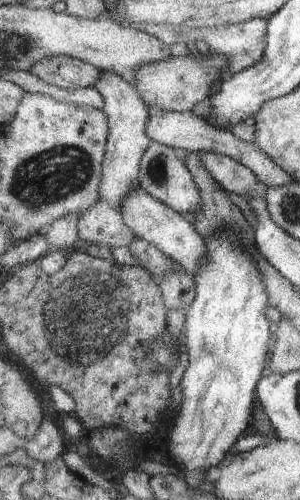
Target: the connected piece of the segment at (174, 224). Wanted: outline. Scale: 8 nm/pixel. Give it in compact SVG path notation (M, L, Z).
M141 182L140 185L136 185L125 196L119 211L122 213L126 224L130 226L138 237L154 243L167 255L182 263L188 274L194 276L198 272L199 266L205 259L205 254L208 253L207 250L209 248L206 244L206 238L201 235L201 231L197 229L194 223L188 222L181 212L162 202L162 199L156 198L141 185Z

